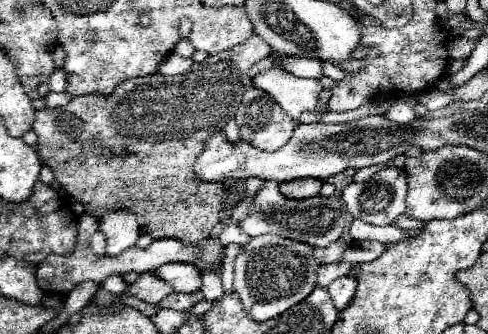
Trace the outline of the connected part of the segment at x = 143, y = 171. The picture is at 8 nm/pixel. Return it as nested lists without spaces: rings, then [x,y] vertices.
[[[251,36],[249,42],[195,62],[185,74],[165,76],[157,72],[129,78],[109,96],[87,94],[71,98],[71,102],[61,108],[41,108],[33,124],[39,158],[53,170],[55,180],[81,202],[93,218],[101,218],[101,214],[113,208],[127,208],[135,212],[141,232],[157,240],[179,238],[185,242],[201,242],[211,236],[211,228],[225,212],[227,186],[223,182],[203,182],[195,178],[195,158],[203,152],[207,138],[223,130],[235,116],[235,106],[239,106],[243,94],[251,88],[251,66],[269,54],[271,46],[259,36]]]

